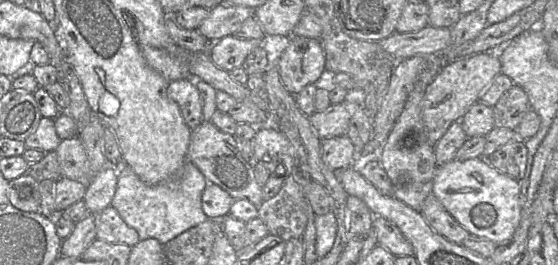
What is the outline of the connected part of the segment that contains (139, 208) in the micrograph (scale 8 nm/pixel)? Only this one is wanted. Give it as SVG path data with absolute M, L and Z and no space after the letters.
M186 161L175 177L156 185L145 184L126 164L115 167L118 180L110 205L136 230L140 240L154 238L164 245L208 219L202 210L202 194L208 180L192 162Z

